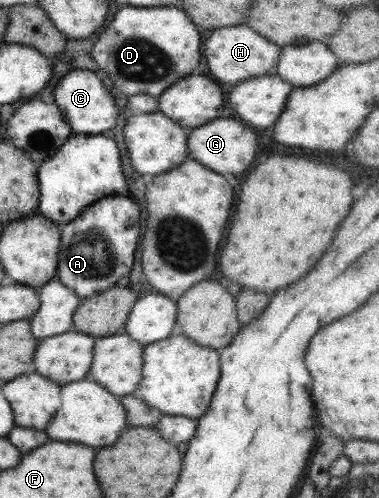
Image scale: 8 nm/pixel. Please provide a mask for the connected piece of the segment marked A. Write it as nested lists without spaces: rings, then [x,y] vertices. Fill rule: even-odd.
[[[122,195],[100,198],[83,207],[60,231],[55,279],[72,289],[80,299],[95,296],[115,286],[116,280],[126,275],[132,267],[136,241],[140,235],[138,217],[140,211],[136,203]],[[84,239],[90,241],[84,243]]]

